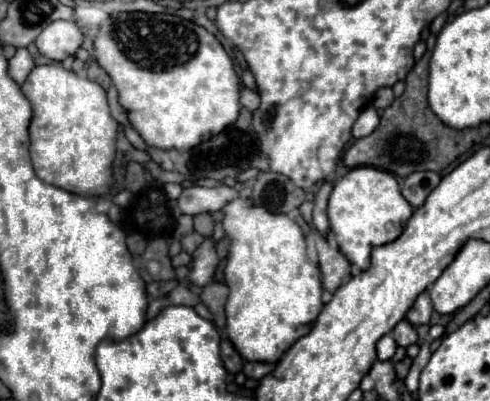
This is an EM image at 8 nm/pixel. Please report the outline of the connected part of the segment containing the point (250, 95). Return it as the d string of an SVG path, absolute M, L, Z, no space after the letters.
M243 87L243 89L241 89L241 105L247 107L251 113L257 111L257 107L259 107L259 95L257 95L255 91Z

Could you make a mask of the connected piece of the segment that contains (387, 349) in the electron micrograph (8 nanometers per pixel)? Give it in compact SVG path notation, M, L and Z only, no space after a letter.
M389 333L383 335L377 343L377 359L379 361L389 361L395 355L395 349L397 349L397 345L395 345L393 337Z

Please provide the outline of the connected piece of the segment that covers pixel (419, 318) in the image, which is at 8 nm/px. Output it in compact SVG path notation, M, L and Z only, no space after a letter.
M423 291L417 301L413 303L413 307L409 309L407 313L407 321L413 323L413 325L427 325L431 321L431 315L433 315L433 305L431 305L431 299L429 299L429 293Z

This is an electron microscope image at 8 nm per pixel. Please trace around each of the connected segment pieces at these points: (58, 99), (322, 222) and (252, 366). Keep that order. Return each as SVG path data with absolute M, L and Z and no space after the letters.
M61 63L33 67L21 89L33 105L29 153L37 177L83 197L109 193L115 183L113 161L119 123L111 117L105 89L83 75L67 71Z
M327 181L315 195L315 209L313 209L313 225L321 235L329 233L329 219L327 219L327 199L333 185Z
M245 363L243 373L245 373L245 377L261 379L261 377L269 375L273 369L275 369L275 365L271 365L271 363Z

